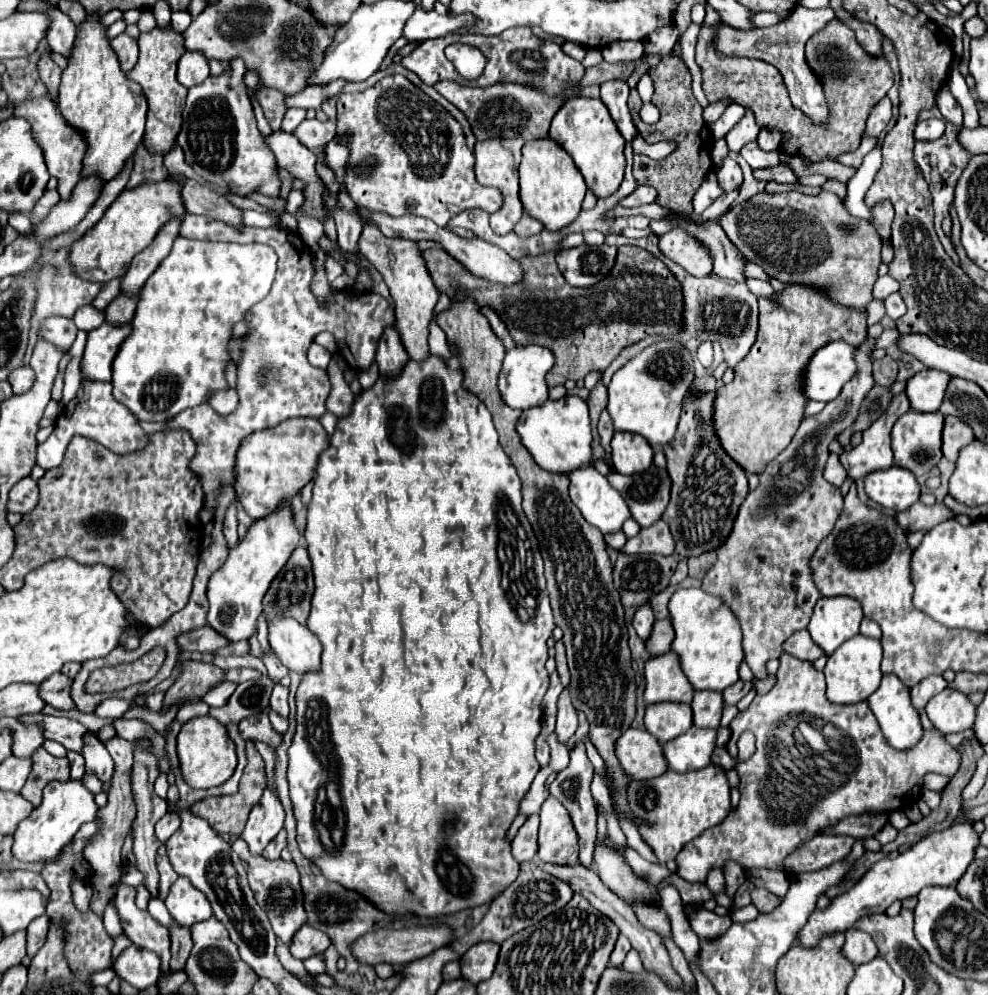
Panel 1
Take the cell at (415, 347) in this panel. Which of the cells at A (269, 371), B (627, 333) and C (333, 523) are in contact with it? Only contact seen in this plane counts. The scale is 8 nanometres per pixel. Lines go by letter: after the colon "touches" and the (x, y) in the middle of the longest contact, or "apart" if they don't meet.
A: touches (395, 316)
B: touches (429, 274)
C: touches (420, 361)

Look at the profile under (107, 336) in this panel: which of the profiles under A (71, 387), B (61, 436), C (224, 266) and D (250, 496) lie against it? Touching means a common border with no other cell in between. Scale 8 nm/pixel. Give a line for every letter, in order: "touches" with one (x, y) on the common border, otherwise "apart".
A: touches (80, 371)
B: touches (96, 380)
C: touches (118, 351)
D: apart

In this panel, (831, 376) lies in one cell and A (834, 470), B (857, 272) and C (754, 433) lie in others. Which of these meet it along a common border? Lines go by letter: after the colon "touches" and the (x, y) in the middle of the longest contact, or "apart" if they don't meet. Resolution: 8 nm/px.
A: apart
B: apart
C: touches (812, 356)

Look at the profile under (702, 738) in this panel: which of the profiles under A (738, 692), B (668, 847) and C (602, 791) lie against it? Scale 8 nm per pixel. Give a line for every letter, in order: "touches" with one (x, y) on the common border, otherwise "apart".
A: apart
B: touches (688, 770)
C: apart

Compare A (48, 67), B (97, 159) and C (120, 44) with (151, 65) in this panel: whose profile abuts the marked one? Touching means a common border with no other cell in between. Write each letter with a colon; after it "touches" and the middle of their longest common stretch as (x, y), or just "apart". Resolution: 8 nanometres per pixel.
A: apart
B: touches (146, 102)
C: touches (137, 57)

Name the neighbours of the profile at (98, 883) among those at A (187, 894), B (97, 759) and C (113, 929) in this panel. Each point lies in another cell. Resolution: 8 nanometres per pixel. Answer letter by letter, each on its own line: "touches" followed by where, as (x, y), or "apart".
A: apart
B: touches (113, 767)
C: touches (106, 905)

